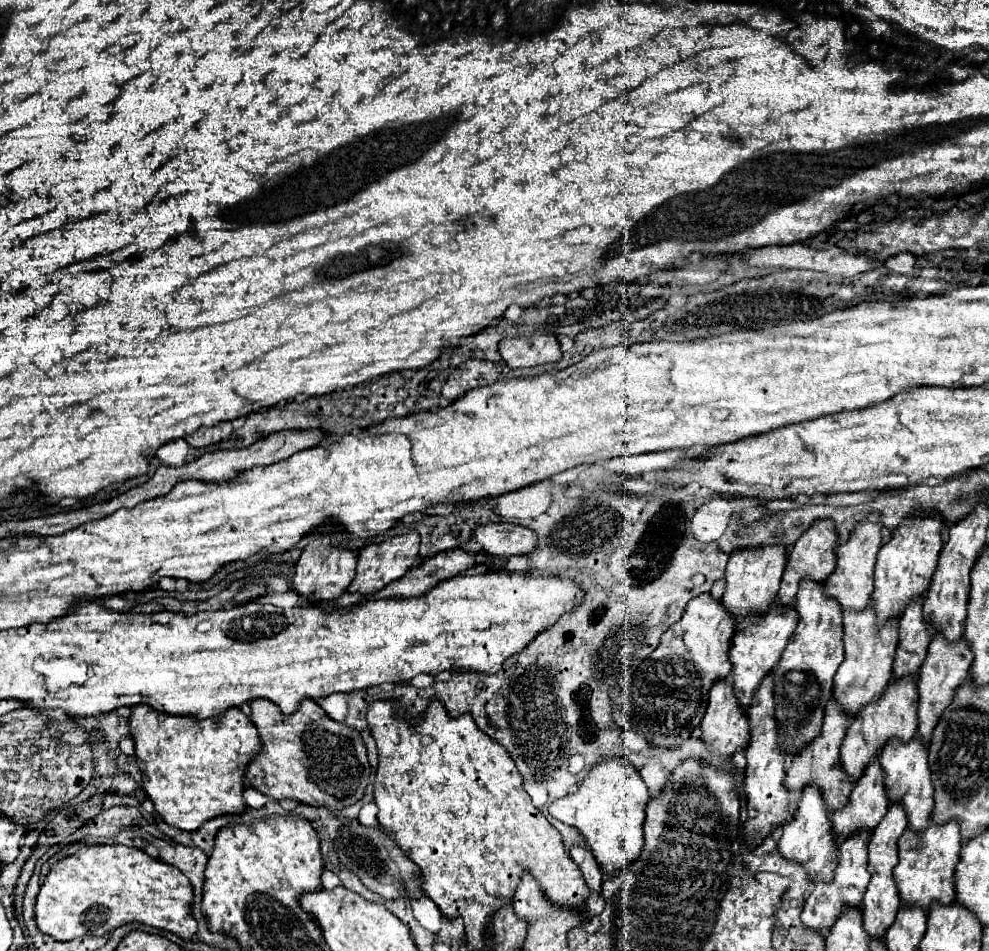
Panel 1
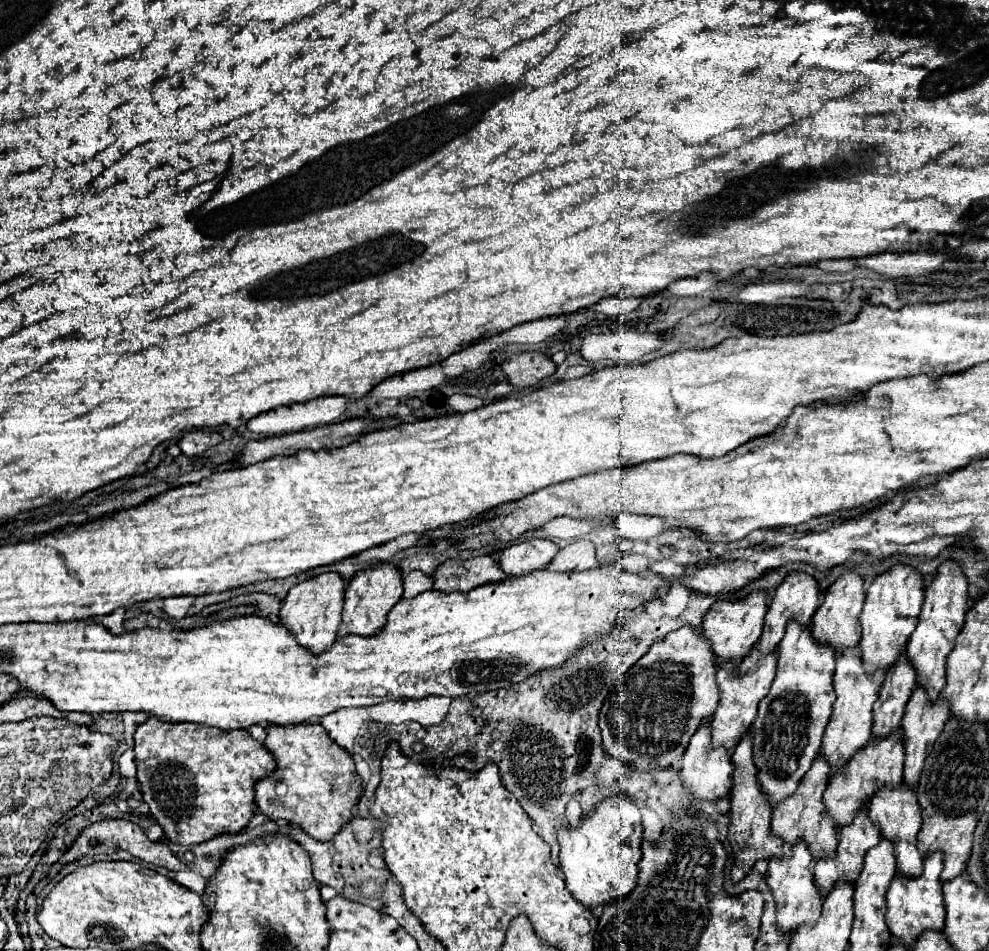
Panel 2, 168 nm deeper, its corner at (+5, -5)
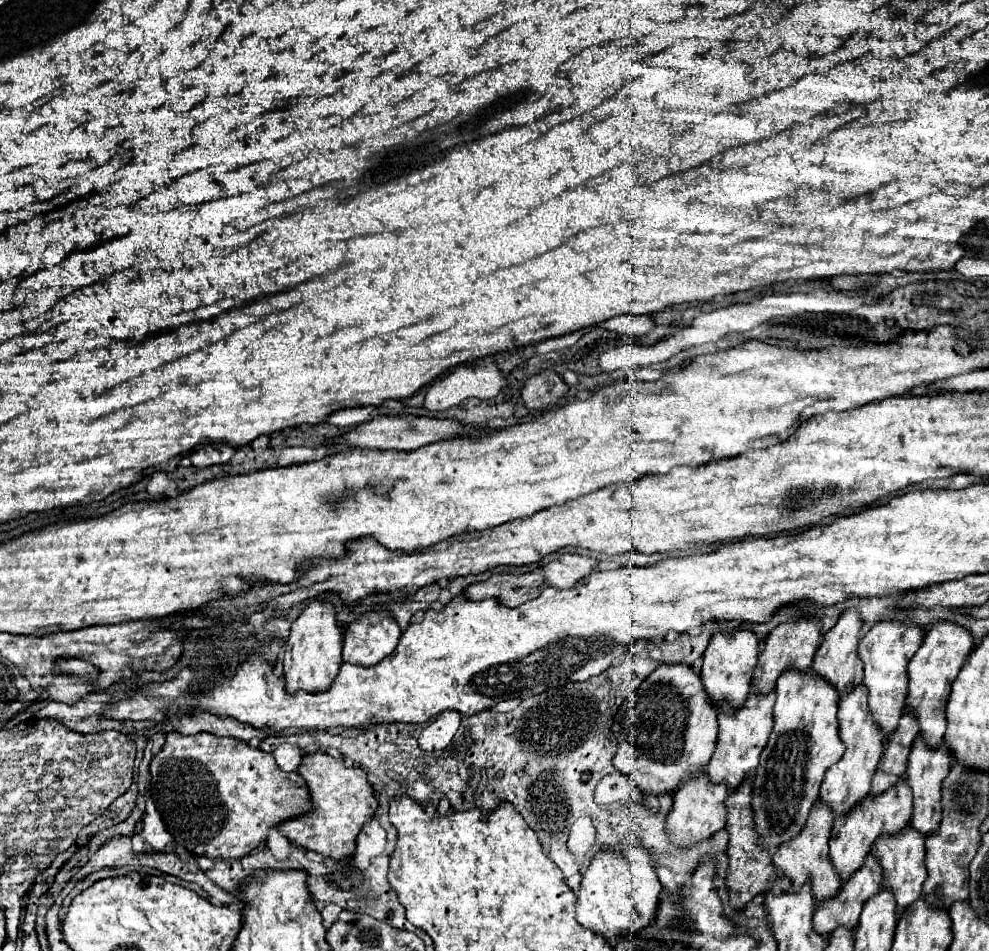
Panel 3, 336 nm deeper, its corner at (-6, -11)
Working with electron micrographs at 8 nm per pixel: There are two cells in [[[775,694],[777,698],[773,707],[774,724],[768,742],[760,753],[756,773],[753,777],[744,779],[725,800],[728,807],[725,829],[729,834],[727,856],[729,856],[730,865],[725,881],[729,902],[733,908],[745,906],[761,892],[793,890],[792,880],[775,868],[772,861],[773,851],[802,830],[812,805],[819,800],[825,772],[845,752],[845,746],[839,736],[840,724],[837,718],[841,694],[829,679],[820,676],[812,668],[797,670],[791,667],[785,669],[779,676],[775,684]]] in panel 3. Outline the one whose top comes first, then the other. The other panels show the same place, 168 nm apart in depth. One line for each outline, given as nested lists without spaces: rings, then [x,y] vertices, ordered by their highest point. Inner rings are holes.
[[[791,667],[779,676],[775,684],[775,694],[777,698],[773,707],[773,728],[764,750],[760,753],[759,765],[752,782],[752,809],[756,832],[760,835],[760,845],[770,852],[776,851],[777,846],[794,838],[802,830],[812,805],[819,800],[825,772],[845,752],[839,736],[840,724],[837,718],[841,694],[829,679],[820,676],[812,668],[797,670]]]
[[[747,777],[737,789],[730,792],[725,800],[726,807],[728,807],[725,829],[729,834],[727,856],[729,856],[730,865],[725,881],[728,887],[729,902],[733,908],[745,906],[761,892],[793,890],[792,880],[775,868],[772,861],[773,852],[760,845],[760,835],[756,832],[757,827],[752,809],[752,782],[753,777]]]

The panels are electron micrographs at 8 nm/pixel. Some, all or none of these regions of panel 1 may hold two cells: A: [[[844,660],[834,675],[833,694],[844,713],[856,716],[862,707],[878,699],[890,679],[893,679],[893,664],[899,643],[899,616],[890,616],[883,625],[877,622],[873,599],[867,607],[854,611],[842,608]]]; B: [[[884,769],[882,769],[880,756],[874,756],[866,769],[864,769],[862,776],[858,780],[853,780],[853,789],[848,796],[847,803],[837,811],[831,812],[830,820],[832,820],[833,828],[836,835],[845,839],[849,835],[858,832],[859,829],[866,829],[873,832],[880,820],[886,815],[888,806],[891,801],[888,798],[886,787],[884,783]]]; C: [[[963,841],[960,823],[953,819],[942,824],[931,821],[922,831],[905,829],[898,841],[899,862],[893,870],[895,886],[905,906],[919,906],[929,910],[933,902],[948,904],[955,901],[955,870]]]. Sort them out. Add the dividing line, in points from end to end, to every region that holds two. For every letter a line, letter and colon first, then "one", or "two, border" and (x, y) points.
A: one
B: one
C: one

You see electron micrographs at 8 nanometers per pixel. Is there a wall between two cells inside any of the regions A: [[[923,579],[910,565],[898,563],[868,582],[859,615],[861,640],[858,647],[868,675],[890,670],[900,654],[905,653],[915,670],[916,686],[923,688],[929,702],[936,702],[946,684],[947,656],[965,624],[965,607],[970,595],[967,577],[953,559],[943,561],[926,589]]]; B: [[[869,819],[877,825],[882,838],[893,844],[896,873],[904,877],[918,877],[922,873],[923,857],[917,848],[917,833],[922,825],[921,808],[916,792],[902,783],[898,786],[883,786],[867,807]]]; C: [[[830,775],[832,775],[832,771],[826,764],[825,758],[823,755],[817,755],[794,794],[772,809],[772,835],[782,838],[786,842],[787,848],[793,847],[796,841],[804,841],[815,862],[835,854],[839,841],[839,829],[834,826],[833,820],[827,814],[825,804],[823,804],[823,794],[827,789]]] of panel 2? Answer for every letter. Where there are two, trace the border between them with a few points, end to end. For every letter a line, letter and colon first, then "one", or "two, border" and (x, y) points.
A: two, border (924, 589), (918, 620), (910, 633), (904, 652)
B: one
C: one

